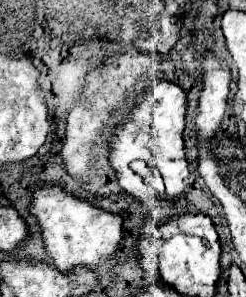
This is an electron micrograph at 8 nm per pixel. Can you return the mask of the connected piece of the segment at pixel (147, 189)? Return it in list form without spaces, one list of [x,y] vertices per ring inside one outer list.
[[[157,82],[145,96],[141,96],[139,104],[131,112],[129,120],[117,130],[113,142],[111,142],[111,166],[117,172],[117,180],[125,192],[135,196],[139,202],[155,202],[153,188],[143,182],[139,174],[135,174],[129,164],[133,160],[143,160],[152,171],[155,180],[163,176],[167,194],[165,200],[173,202],[179,196],[183,196],[189,188],[189,162],[185,158],[185,140],[183,140],[183,130],[185,130],[185,116],[187,116],[187,94],[183,88],[171,82]]]

